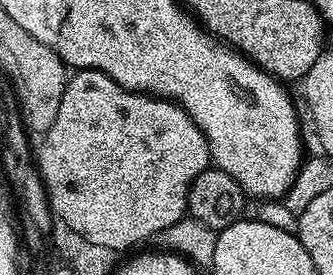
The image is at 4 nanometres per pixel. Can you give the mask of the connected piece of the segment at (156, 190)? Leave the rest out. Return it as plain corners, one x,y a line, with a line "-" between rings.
80,70
69,75
64,96
60,100
60,108
56,111
56,120
52,123
50,131
45,134
44,142
46,147
36,154
36,167
46,188
53,217
63,221
72,233
78,233
93,245
103,245
117,252
124,252
129,246
144,242
153,234
154,237
160,236
177,221
187,217
186,197
192,180
196,180
196,176
200,176
200,172
204,172
211,165
208,140
204,132
200,132
192,116
188,116
184,107
171,102
168,98
159,98
153,94
139,94
136,90
125,90
120,84
116,84
116,80
112,80
99,70

